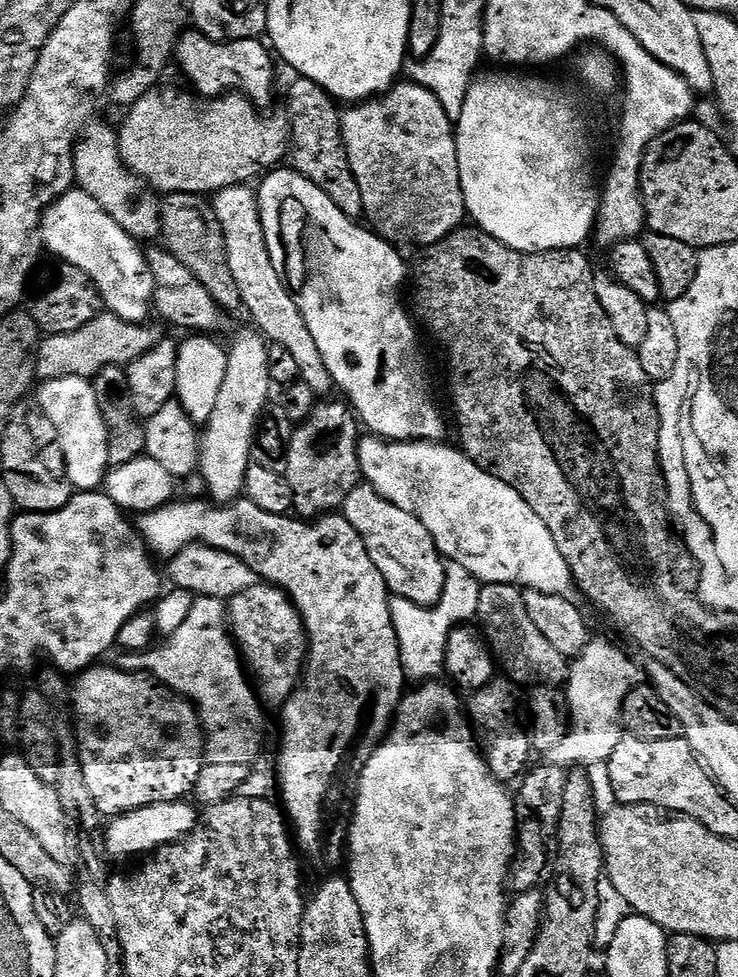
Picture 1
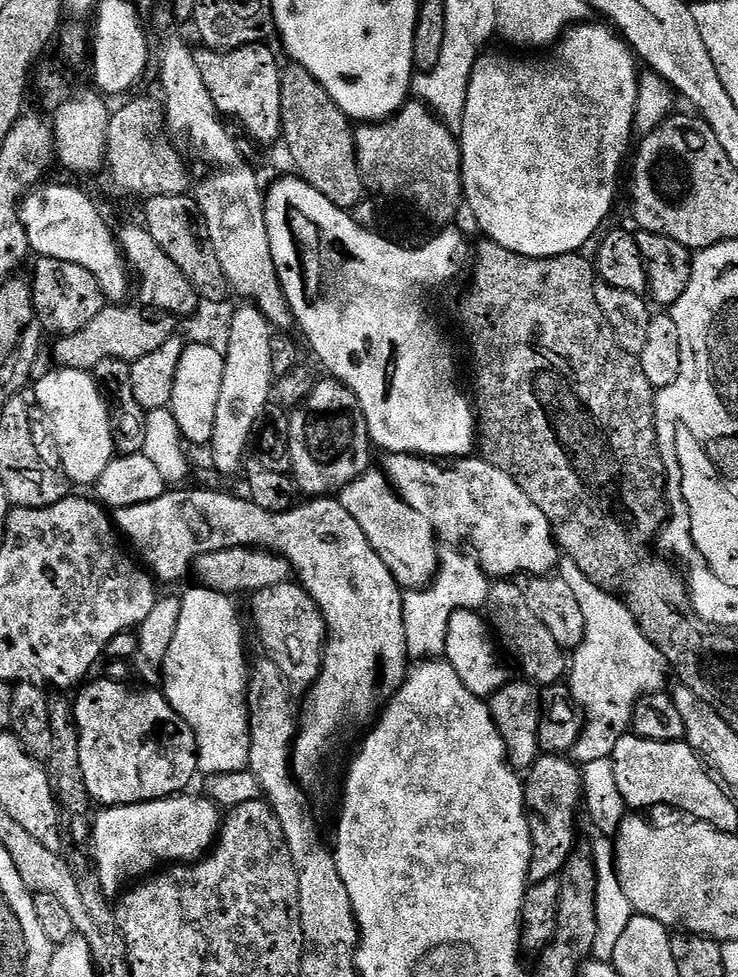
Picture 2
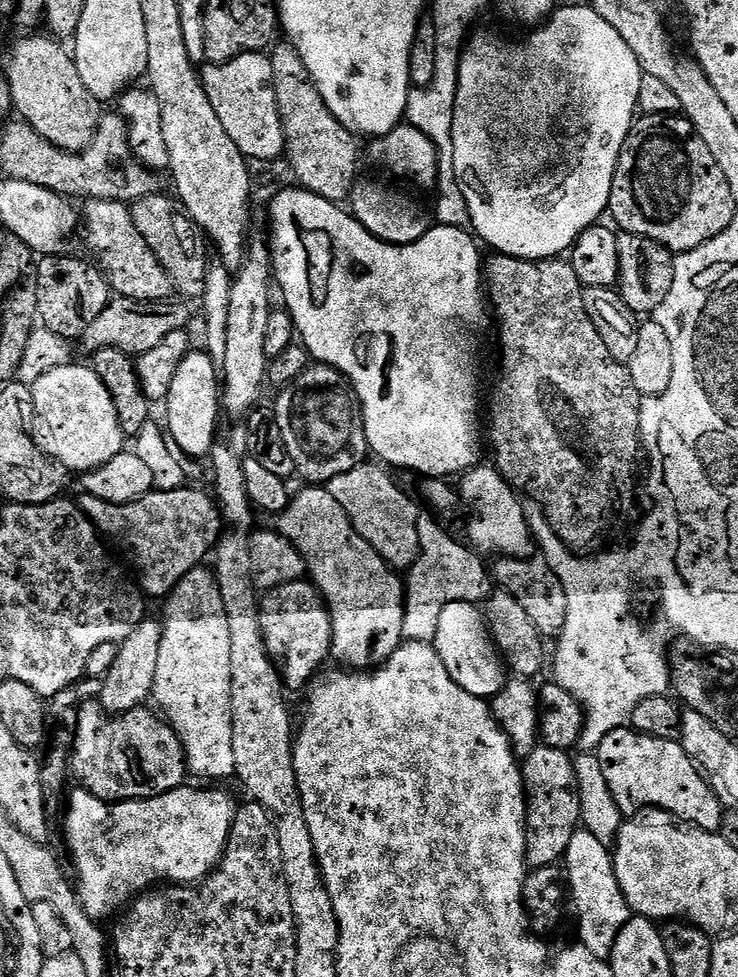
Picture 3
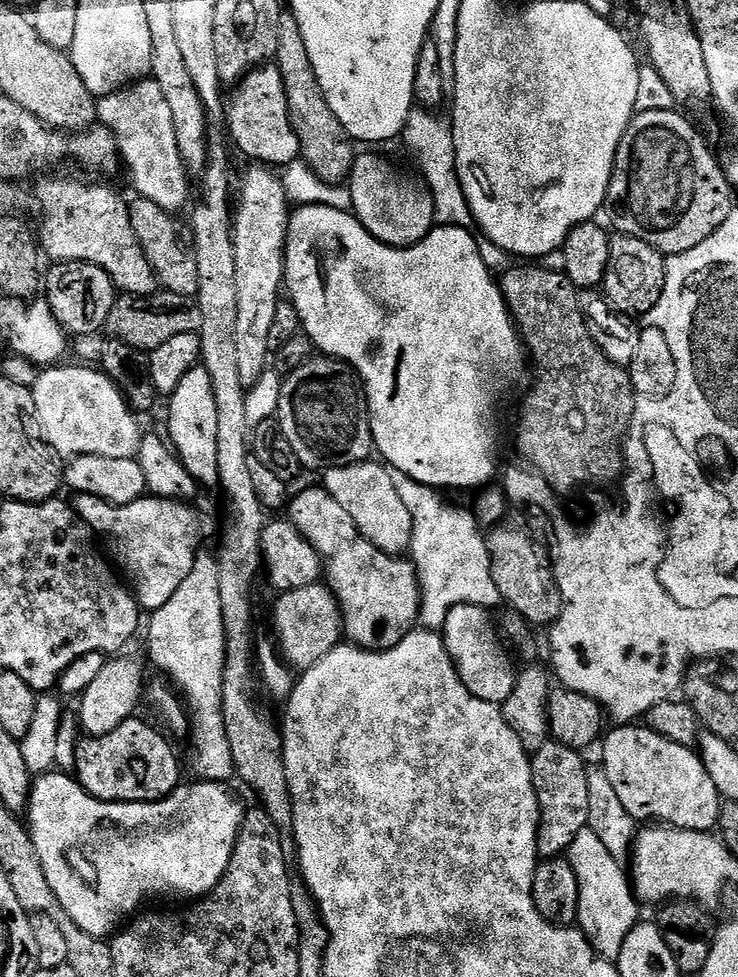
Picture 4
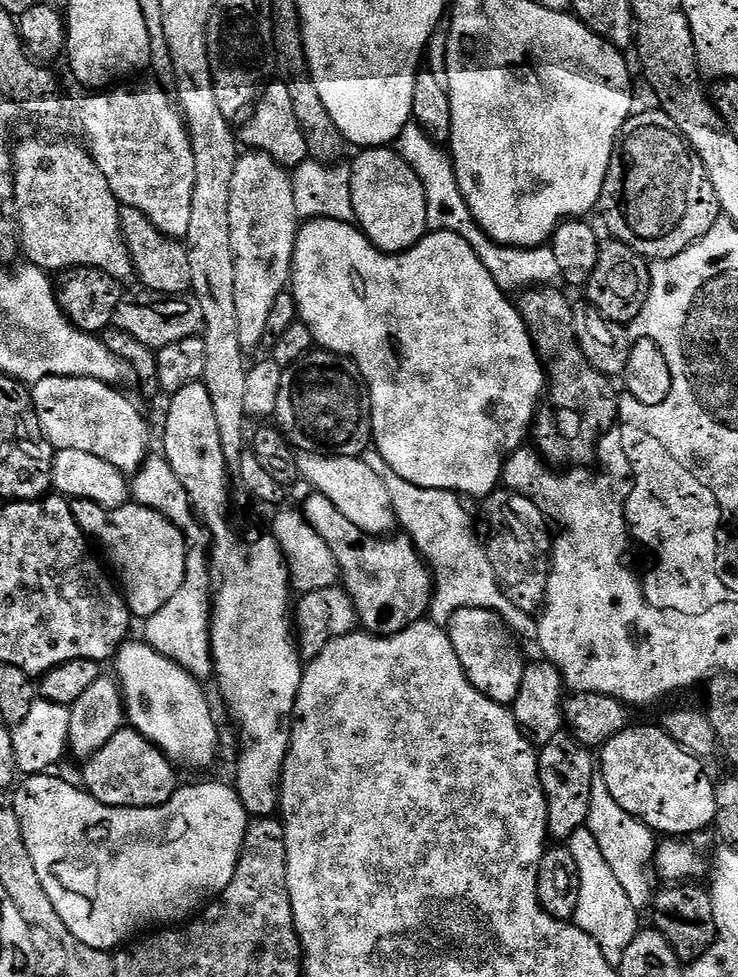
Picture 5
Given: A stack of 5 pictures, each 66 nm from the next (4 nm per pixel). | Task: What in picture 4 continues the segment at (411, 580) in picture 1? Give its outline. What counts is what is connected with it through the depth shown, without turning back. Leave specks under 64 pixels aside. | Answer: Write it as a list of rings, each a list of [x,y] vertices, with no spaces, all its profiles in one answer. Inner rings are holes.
[[[361,462],[350,466],[329,468],[323,473],[322,486],[334,498],[334,502],[342,505],[342,510],[354,518],[354,526],[378,550],[399,557],[407,553],[411,546],[411,518],[402,502],[401,495],[391,481],[392,472],[383,463],[368,464]]]

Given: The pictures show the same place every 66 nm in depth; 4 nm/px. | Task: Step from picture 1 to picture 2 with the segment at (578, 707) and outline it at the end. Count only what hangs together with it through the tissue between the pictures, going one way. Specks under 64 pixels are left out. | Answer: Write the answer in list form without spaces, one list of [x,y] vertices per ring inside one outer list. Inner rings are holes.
[[[567,558],[559,561],[558,576],[559,579],[566,582],[566,586],[570,586],[572,596],[578,602],[584,619],[584,641],[575,648],[570,656],[570,676],[576,679],[573,684],[570,684],[570,695],[578,705],[583,720],[580,736],[572,747],[571,755],[577,765],[583,766],[586,763],[594,762],[595,759],[611,757],[616,743],[629,731],[632,710],[636,703],[646,695],[660,694],[665,691],[666,665],[664,655],[644,637],[623,600],[615,595],[601,592],[600,588],[596,584],[591,584],[586,574],[582,574],[574,566],[572,560]]]

